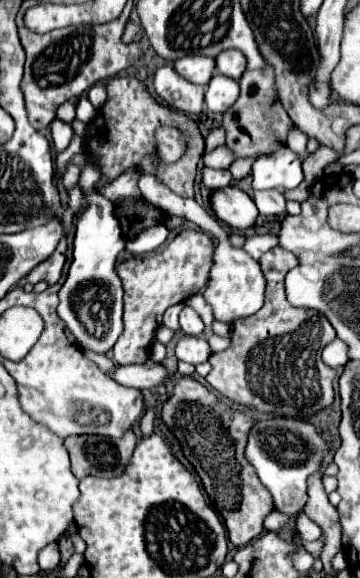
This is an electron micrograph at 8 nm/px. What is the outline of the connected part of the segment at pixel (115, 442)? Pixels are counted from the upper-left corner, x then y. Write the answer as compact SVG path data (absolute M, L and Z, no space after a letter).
M129 428L121 438L107 436L69 436L65 448L71 456L71 470L77 478L89 474L111 478L123 472L135 450L137 438Z

